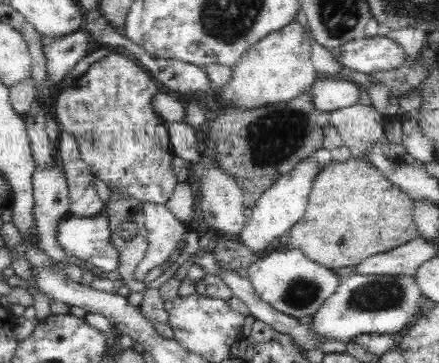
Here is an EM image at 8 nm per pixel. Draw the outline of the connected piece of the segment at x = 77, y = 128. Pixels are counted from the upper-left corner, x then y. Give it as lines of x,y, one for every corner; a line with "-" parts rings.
111,53
107,58
98,60
82,76
70,78
64,84
55,105
55,117
60,130
75,135
83,160
108,186
121,188
141,203
153,201
165,204
178,182
169,167
174,153
169,147
167,125
155,115
149,104
153,93
161,91
162,88
141,68
136,61
121,54

